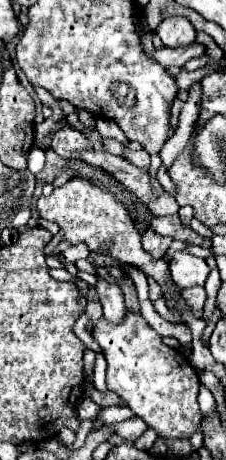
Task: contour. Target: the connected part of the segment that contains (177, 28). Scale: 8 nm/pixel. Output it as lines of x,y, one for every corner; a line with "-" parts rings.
169,17
161,21
157,35
161,37
165,47
183,47
195,41
195,27
185,17

